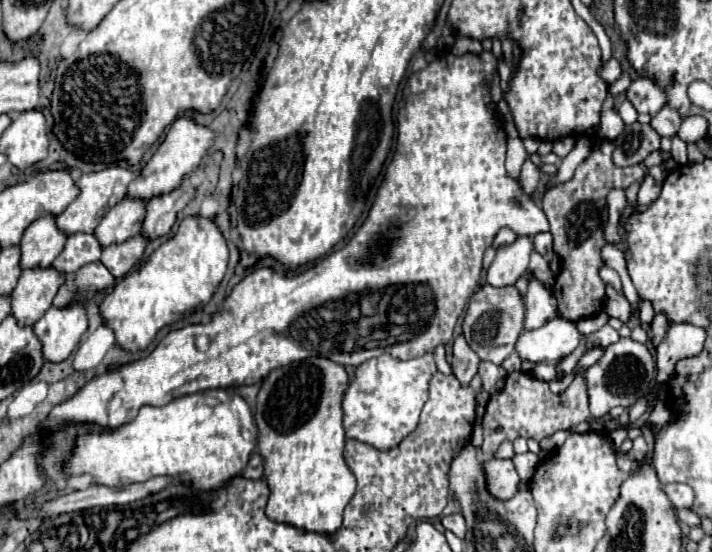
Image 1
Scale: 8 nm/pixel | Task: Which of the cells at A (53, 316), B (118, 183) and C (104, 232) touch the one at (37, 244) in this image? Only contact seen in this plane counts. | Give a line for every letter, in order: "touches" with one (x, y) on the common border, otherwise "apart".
A: apart
B: touches (60, 228)
C: apart

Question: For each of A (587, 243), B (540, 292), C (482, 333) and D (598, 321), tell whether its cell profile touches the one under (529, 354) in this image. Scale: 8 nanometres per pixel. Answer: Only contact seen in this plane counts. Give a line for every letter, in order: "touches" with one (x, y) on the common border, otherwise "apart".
A: touches (566, 319)
B: touches (540, 325)
C: touches (517, 339)
D: touches (578, 329)

